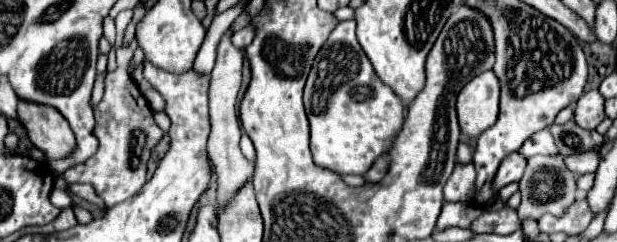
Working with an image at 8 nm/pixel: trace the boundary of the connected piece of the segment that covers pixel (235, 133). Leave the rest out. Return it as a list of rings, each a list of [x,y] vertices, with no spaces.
[[[227,29],[219,41],[217,47],[217,63],[215,69],[211,71],[211,85],[209,85],[209,115],[211,115],[211,135],[209,135],[209,157],[215,165],[217,171],[217,199],[223,201],[223,197],[231,197],[243,181],[253,179],[253,163],[247,161],[239,149],[239,139],[241,139],[241,123],[239,123],[239,113],[237,113],[237,95],[241,89],[241,49],[237,49],[231,43],[233,31]]]

